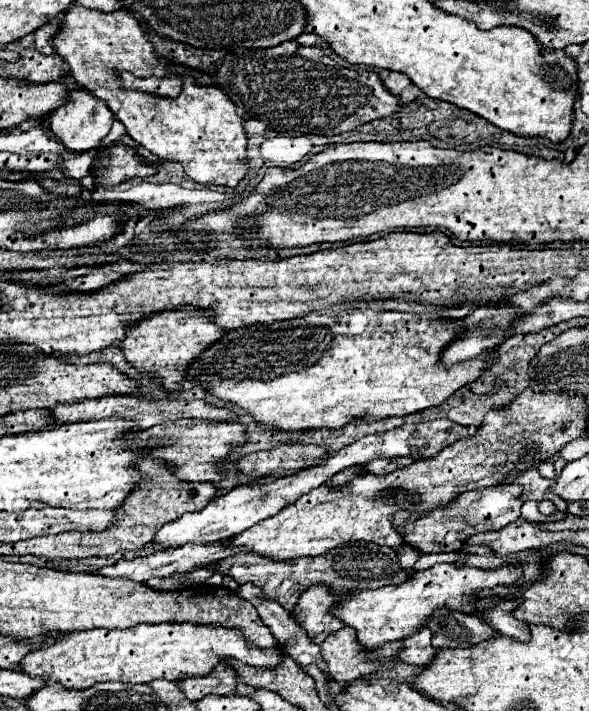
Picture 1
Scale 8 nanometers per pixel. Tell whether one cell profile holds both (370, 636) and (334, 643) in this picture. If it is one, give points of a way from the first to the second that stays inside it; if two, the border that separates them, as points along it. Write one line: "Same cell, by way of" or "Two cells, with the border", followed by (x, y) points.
Two cells, with the border (344, 626), (356, 630), (360, 649), (365, 649), (366, 651), (371, 651), (389, 642), (401, 641)

